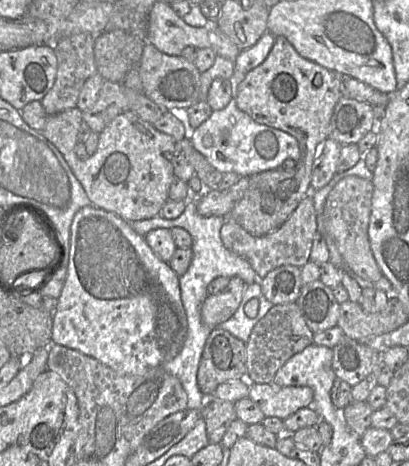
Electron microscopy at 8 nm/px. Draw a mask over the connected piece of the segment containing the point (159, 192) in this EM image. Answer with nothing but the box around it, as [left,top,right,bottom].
[41,107,176,221]

